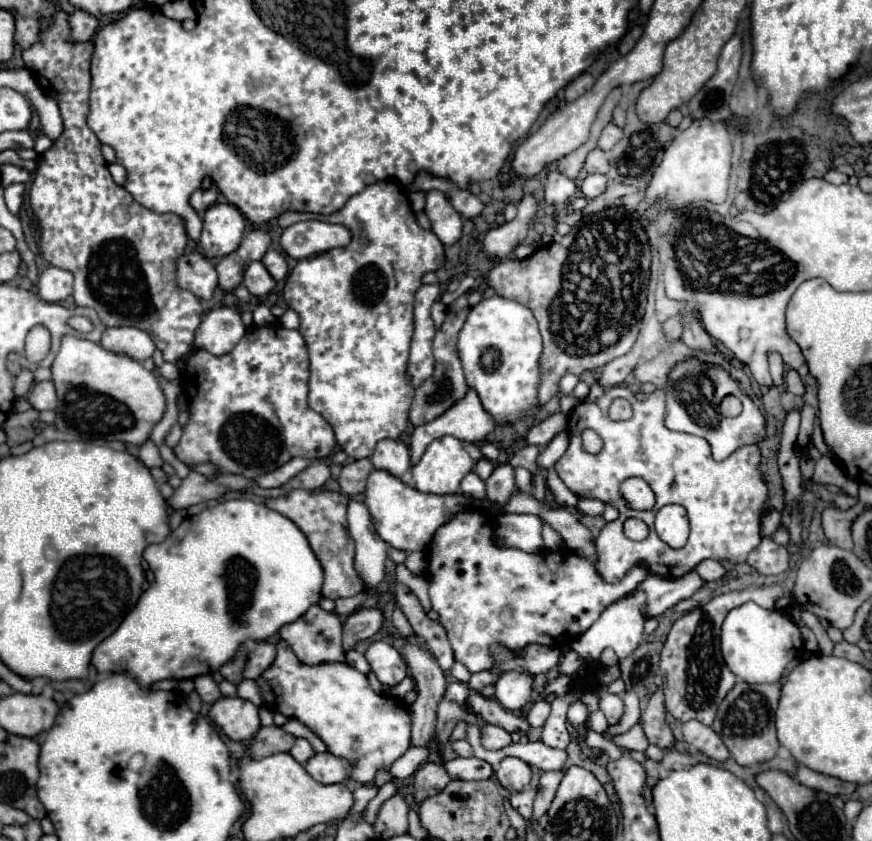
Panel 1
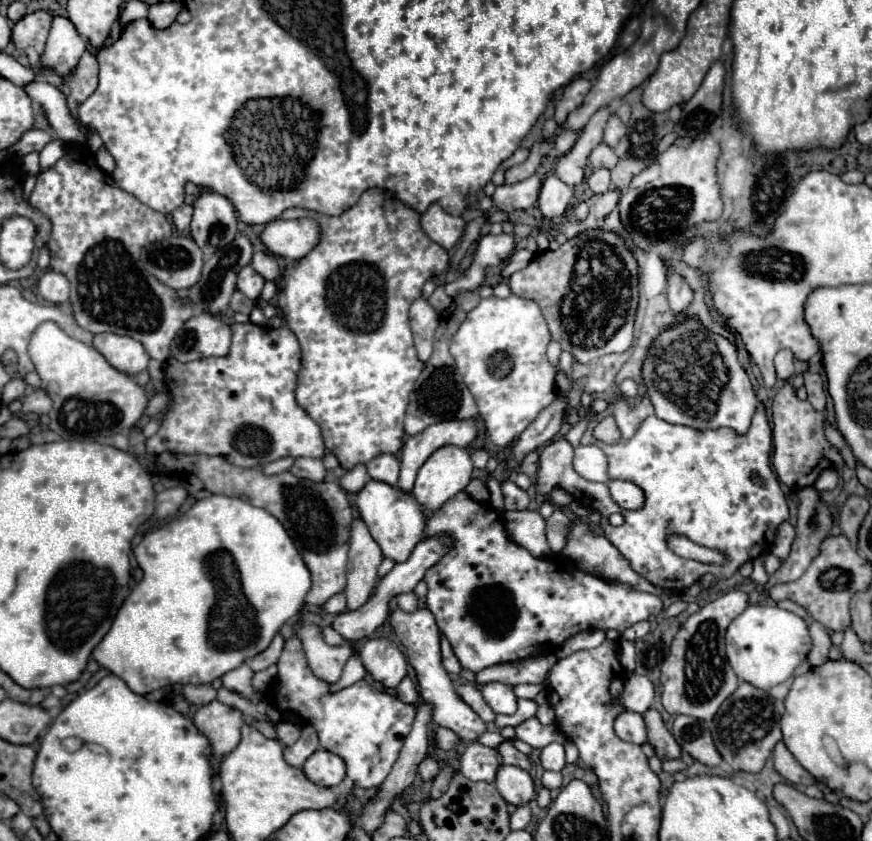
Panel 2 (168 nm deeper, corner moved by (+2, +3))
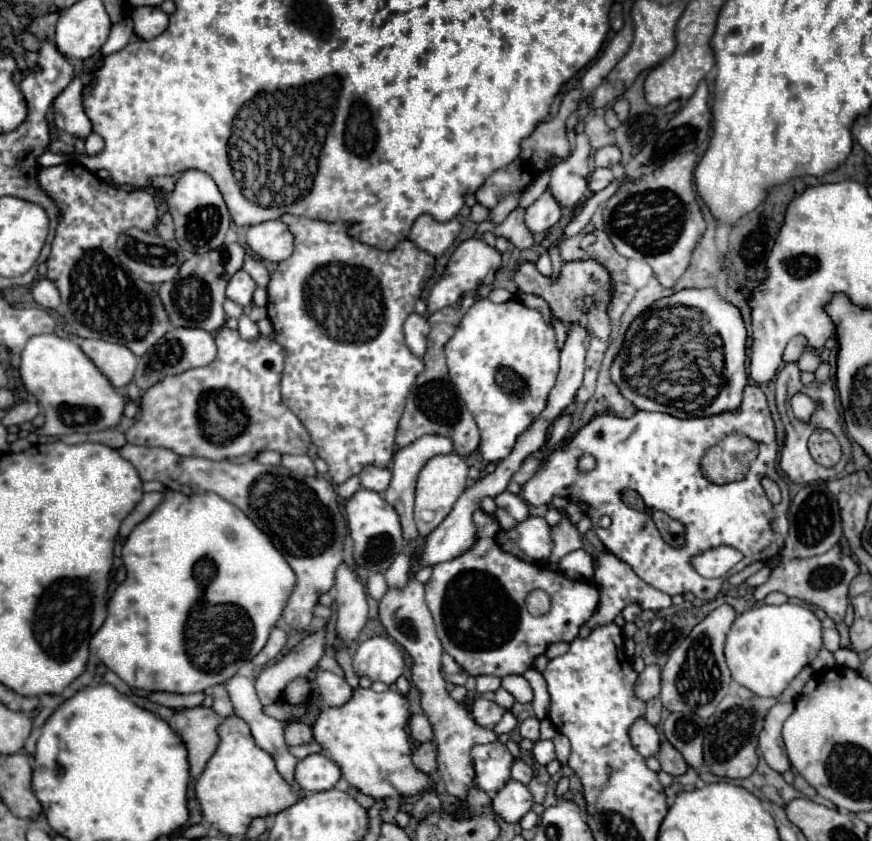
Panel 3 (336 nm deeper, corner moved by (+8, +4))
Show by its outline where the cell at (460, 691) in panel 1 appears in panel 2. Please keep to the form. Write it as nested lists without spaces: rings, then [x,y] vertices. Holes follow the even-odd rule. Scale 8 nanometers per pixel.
[[[475,683],[459,685],[455,691],[457,691],[457,695],[459,695],[485,723],[489,723],[489,721],[495,719],[493,709],[485,703],[485,699],[483,699],[483,695],[481,695],[481,691],[477,688]]]

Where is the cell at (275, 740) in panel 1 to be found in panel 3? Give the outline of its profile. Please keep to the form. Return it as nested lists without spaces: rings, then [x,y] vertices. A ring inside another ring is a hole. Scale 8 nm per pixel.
[[[303,722],[289,724],[285,728],[285,740],[289,746],[301,746],[301,744],[311,744],[313,742],[313,728]]]

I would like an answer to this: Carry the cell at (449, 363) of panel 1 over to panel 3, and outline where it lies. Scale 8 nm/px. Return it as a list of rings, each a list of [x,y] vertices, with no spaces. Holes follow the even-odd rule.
[[[465,296],[455,306],[447,306],[429,316],[431,332],[429,332],[429,340],[427,340],[427,352],[423,356],[425,370],[417,376],[417,382],[413,384],[413,388],[409,392],[407,406],[405,406],[403,418],[399,420],[399,428],[397,428],[397,436],[395,436],[397,448],[409,446],[411,442],[415,442],[417,438],[421,438],[425,434],[437,434],[437,436],[447,436],[453,442],[453,454],[457,454],[457,456],[465,458],[477,450],[479,428],[477,428],[473,416],[469,414],[469,410],[463,406],[463,400],[457,398],[453,392],[453,384],[451,384],[451,378],[447,372],[445,354],[443,354],[445,342],[455,334],[455,328],[459,326],[465,312],[473,306],[473,302],[475,302],[473,296]]]

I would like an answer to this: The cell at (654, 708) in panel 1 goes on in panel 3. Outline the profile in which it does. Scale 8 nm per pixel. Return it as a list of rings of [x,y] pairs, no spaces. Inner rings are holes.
[[[663,744],[661,752],[659,752],[659,762],[661,762],[661,770],[671,774],[671,776],[681,776],[687,772],[687,764],[683,760],[683,756],[671,746],[671,744]]]

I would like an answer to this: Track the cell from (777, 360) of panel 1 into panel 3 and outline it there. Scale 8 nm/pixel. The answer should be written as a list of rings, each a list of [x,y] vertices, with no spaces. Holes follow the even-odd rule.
[[[795,336],[787,348],[785,348],[785,354],[783,354],[783,360],[785,362],[795,362],[799,360],[799,356],[807,350],[807,338],[805,336]]]

